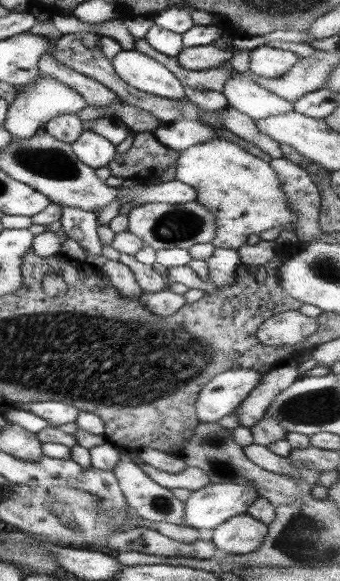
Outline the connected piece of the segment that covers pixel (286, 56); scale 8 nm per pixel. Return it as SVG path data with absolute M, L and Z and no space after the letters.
M269 46L251 50L250 71L265 79L277 79L285 75L300 60L294 52Z

